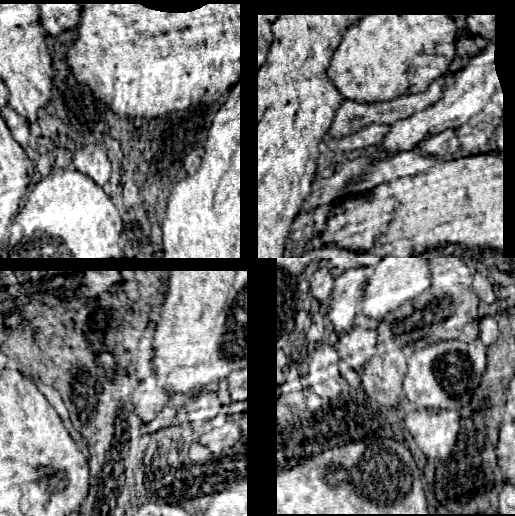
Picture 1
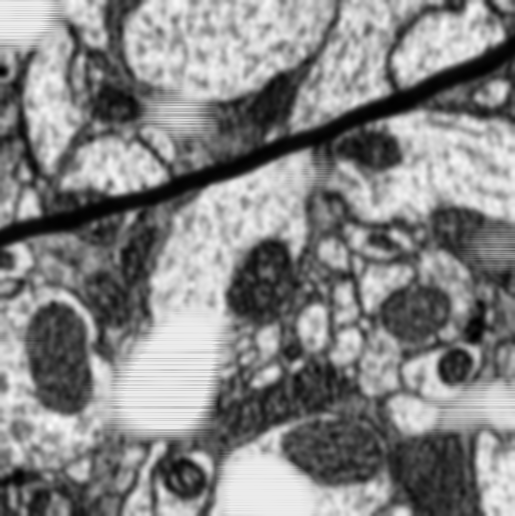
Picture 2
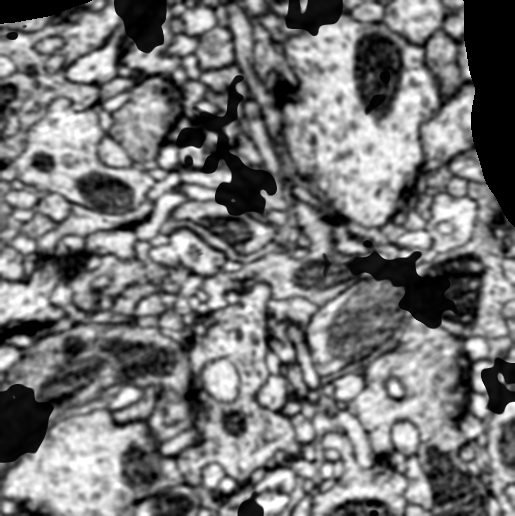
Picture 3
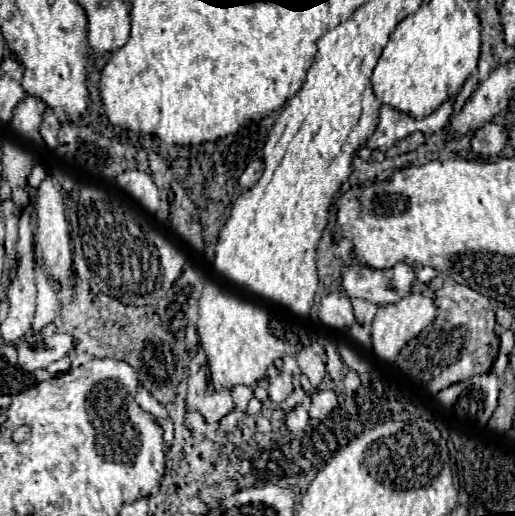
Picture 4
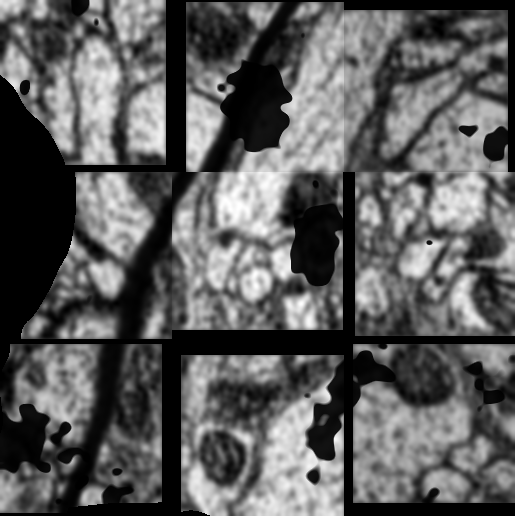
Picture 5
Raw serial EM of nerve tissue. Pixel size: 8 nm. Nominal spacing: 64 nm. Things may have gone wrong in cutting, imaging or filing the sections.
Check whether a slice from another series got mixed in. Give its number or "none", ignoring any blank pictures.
3

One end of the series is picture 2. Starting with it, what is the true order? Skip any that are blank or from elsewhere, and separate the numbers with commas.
2, 4, 1, 5

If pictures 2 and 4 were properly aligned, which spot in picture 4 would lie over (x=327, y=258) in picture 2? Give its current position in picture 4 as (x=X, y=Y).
(x=333, y=316)

